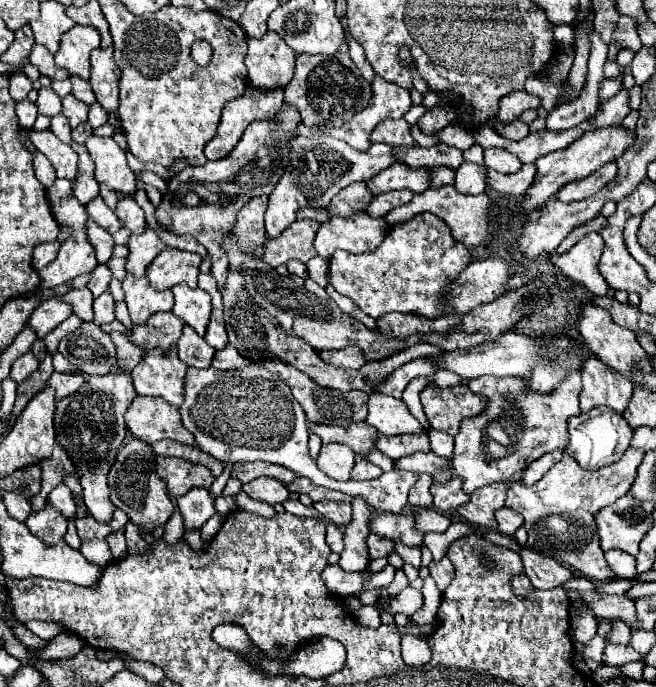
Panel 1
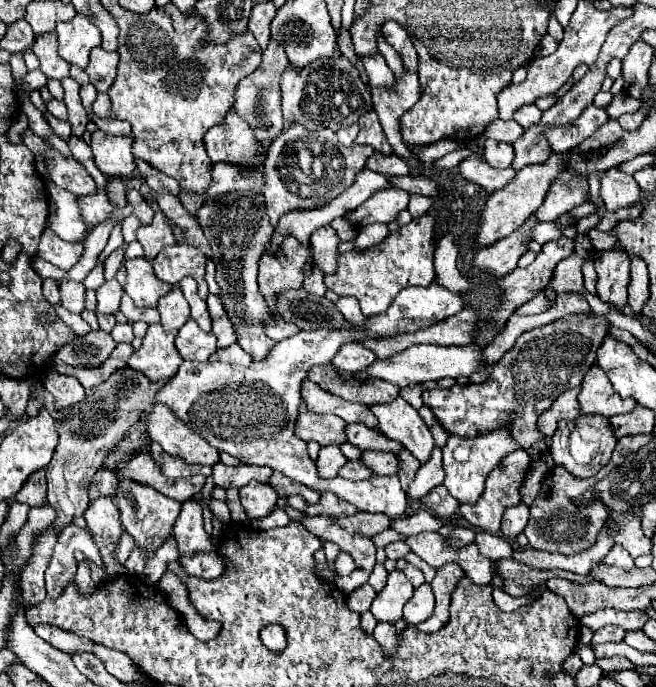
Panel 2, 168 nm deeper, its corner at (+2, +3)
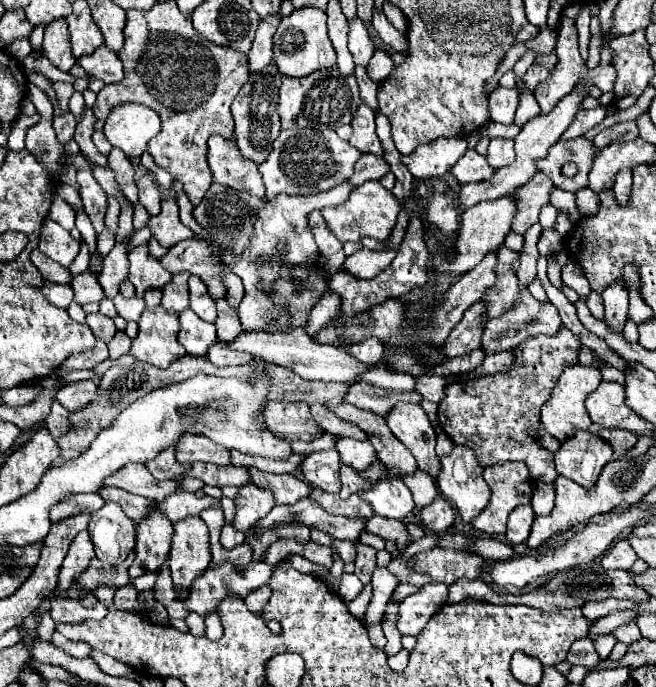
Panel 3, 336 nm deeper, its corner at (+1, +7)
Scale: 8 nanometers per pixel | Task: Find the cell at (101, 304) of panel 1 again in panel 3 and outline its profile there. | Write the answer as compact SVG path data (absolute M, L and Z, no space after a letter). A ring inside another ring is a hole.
M131 237L115 239L115 247L103 259L103 265L101 265L101 271L99 271L99 283L103 285L107 299L113 299L119 293L121 281L127 279L127 273L129 273L129 259L127 259L129 243L131 243Z

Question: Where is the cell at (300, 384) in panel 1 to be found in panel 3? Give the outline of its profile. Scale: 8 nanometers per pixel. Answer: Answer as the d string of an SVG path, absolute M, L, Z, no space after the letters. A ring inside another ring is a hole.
M335 405L329 407L339 419L345 419L353 425L359 425L367 435L371 445L375 447L377 459L383 461L393 475L397 477L405 477L417 471L417 463L411 457L411 451L397 441L397 437L391 433L391 429L387 427L387 421L371 411L363 411L355 405Z

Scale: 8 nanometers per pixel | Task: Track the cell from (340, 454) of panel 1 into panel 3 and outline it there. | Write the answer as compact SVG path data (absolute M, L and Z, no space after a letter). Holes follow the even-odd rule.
M335 449L317 451L309 457L305 457L301 463L305 479L311 485L315 485L327 493L339 493L339 489L341 489L339 467L341 467L341 461L339 461L339 453Z

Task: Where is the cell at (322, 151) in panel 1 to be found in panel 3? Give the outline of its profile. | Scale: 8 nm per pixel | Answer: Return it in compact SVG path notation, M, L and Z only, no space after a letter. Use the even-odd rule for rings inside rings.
M291 129L281 131L281 135L273 143L273 151L269 159L259 165L259 173L265 183L265 197L271 199L279 193L285 195L315 195L327 191L353 175L353 165L361 157L361 153L351 147L347 141L339 139L333 129L317 131L317 129Z

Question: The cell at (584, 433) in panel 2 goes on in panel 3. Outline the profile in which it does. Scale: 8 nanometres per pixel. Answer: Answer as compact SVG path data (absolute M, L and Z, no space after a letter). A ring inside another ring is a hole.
M579 431L575 437L561 443L555 453L557 473L589 489L599 479L603 467L613 459L611 447L589 431Z

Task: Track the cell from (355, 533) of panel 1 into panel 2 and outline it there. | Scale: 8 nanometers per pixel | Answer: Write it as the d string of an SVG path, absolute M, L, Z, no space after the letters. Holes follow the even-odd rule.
M340 551L336 561L334 561L334 569L338 575L350 575L354 571L354 559L350 557L350 553Z

